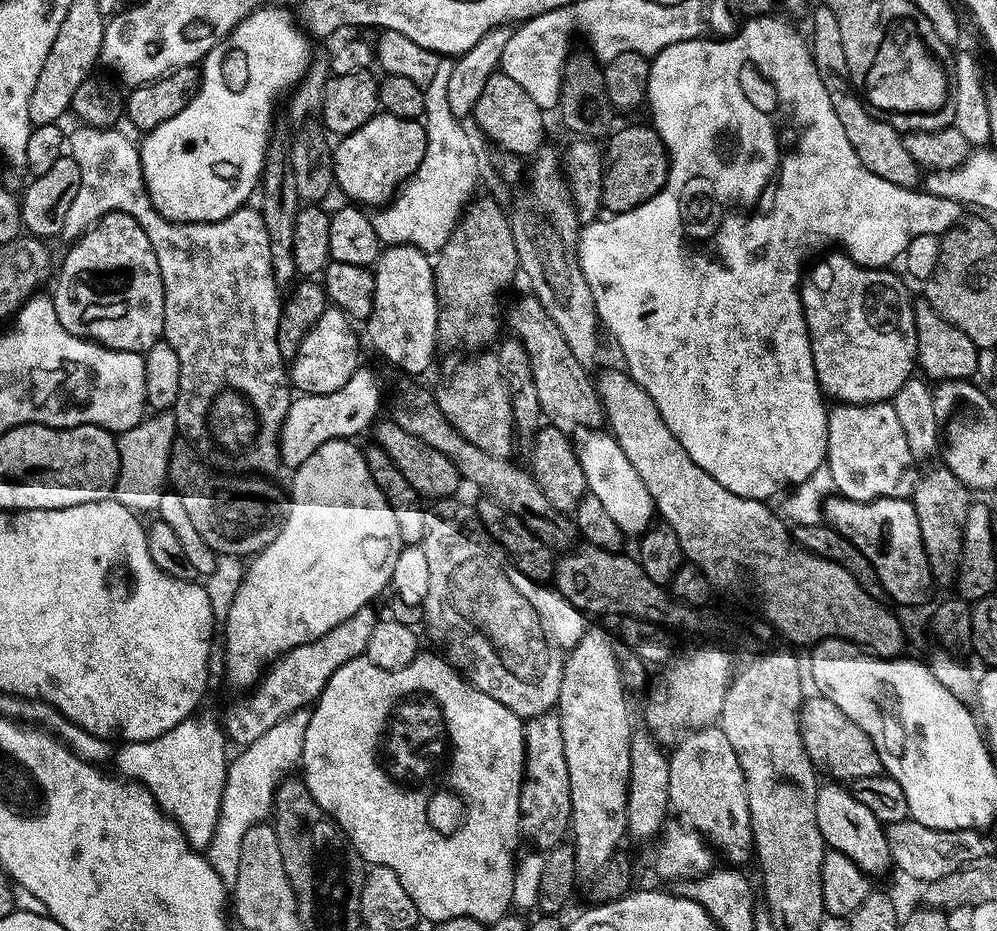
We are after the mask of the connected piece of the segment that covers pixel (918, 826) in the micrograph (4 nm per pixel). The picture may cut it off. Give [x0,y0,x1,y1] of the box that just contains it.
[887,819,981,882]

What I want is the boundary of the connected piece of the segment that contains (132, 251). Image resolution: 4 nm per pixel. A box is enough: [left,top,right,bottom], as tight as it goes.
[50,212,164,352]

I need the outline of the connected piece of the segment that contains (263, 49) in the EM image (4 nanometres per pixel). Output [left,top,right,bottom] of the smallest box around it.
[139,6,314,224]

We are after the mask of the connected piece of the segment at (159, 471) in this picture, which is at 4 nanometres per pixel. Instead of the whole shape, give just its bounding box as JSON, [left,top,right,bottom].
[114,410,178,514]

